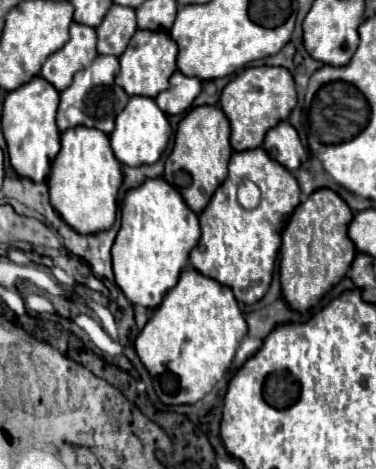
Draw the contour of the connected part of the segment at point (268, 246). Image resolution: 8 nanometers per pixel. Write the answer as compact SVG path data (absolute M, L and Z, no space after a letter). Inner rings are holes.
M262 147L234 153L228 171L226 181L216 189L212 201L200 213L202 237L194 251L190 251L190 263L202 275L230 287L240 303L252 305L270 289L274 263L282 245L282 231L286 227L284 221L300 203L302 193L294 175L278 161L270 159ZM244 179L256 183L262 191L262 201L252 211L246 211L236 199L238 185Z

